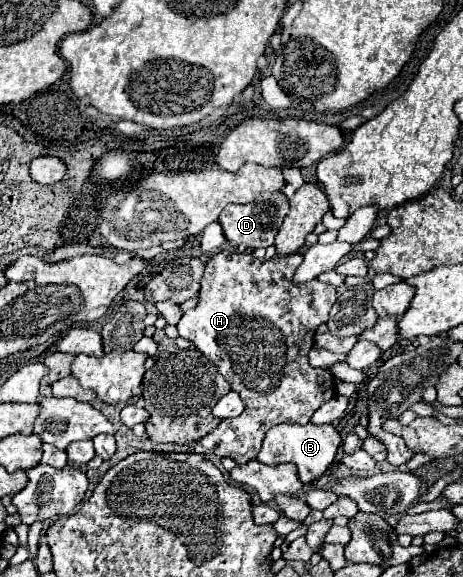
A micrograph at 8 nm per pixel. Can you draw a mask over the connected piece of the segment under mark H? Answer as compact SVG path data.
M219 251L219 253L215 253L215 255L211 257L211 261L207 263L207 267L205 267L205 275L203 275L203 281L201 281L201 291L199 291L199 303L197 303L191 311L185 311L183 317L181 317L181 321L177 323L179 335L185 337L185 339L189 339L189 341L217 367L217 371L231 383L231 387L241 395L241 399L243 399L243 403L245 403L245 411L243 411L239 417L235 417L235 419L223 419L217 429L213 429L209 435L205 435L205 437L199 439L199 443L203 445L205 451L209 451L209 453L213 453L213 455L217 455L217 457L231 457L237 465L245 465L245 463L249 463L249 461L253 461L253 459L257 457L259 447L261 447L261 443L263 443L263 437L265 437L265 433L267 433L273 425L277 425L277 423L299 423L299 425L309 423L309 421L311 421L311 415L313 415L323 403L327 403L327 401L335 395L335 381L333 381L331 371L329 371L329 369L315 369L315 367L311 367L309 361L307 361L307 353L309 353L309 349L313 347L313 335L315 335L317 325L321 325L321 323L325 323L325 321L329 319L329 311L331 311L331 307L333 307L335 301L337 301L337 291L335 291L335 287L325 285L325 283L321 283L321 281L317 281L317 279L313 279L313 281L309 281L309 283L303 283L303 285L293 285L291 277L293 277L295 269L301 265L301 259L303 259L301 253L275 255L275 257L269 259L269 261L259 261L259 259L251 257L251 255L235 253L235 251Z

